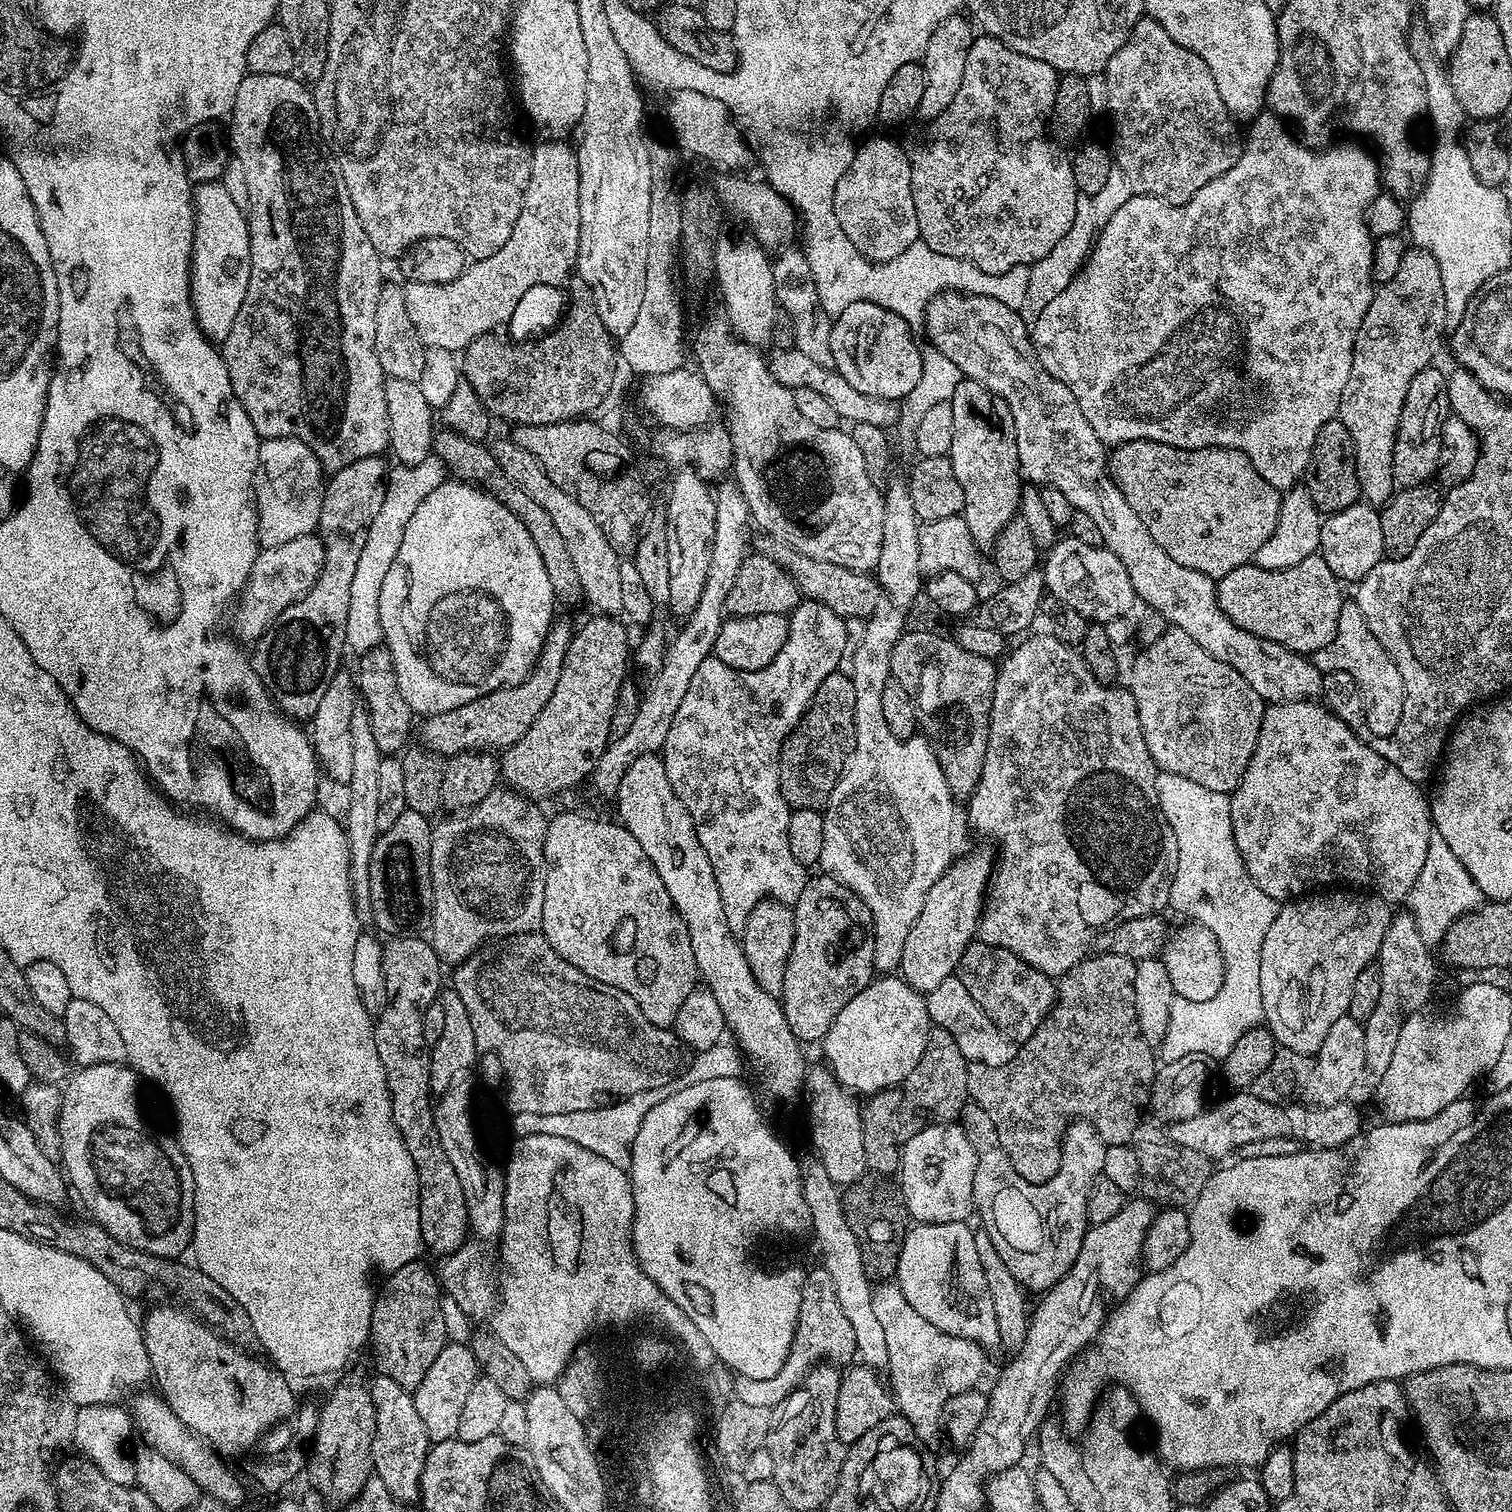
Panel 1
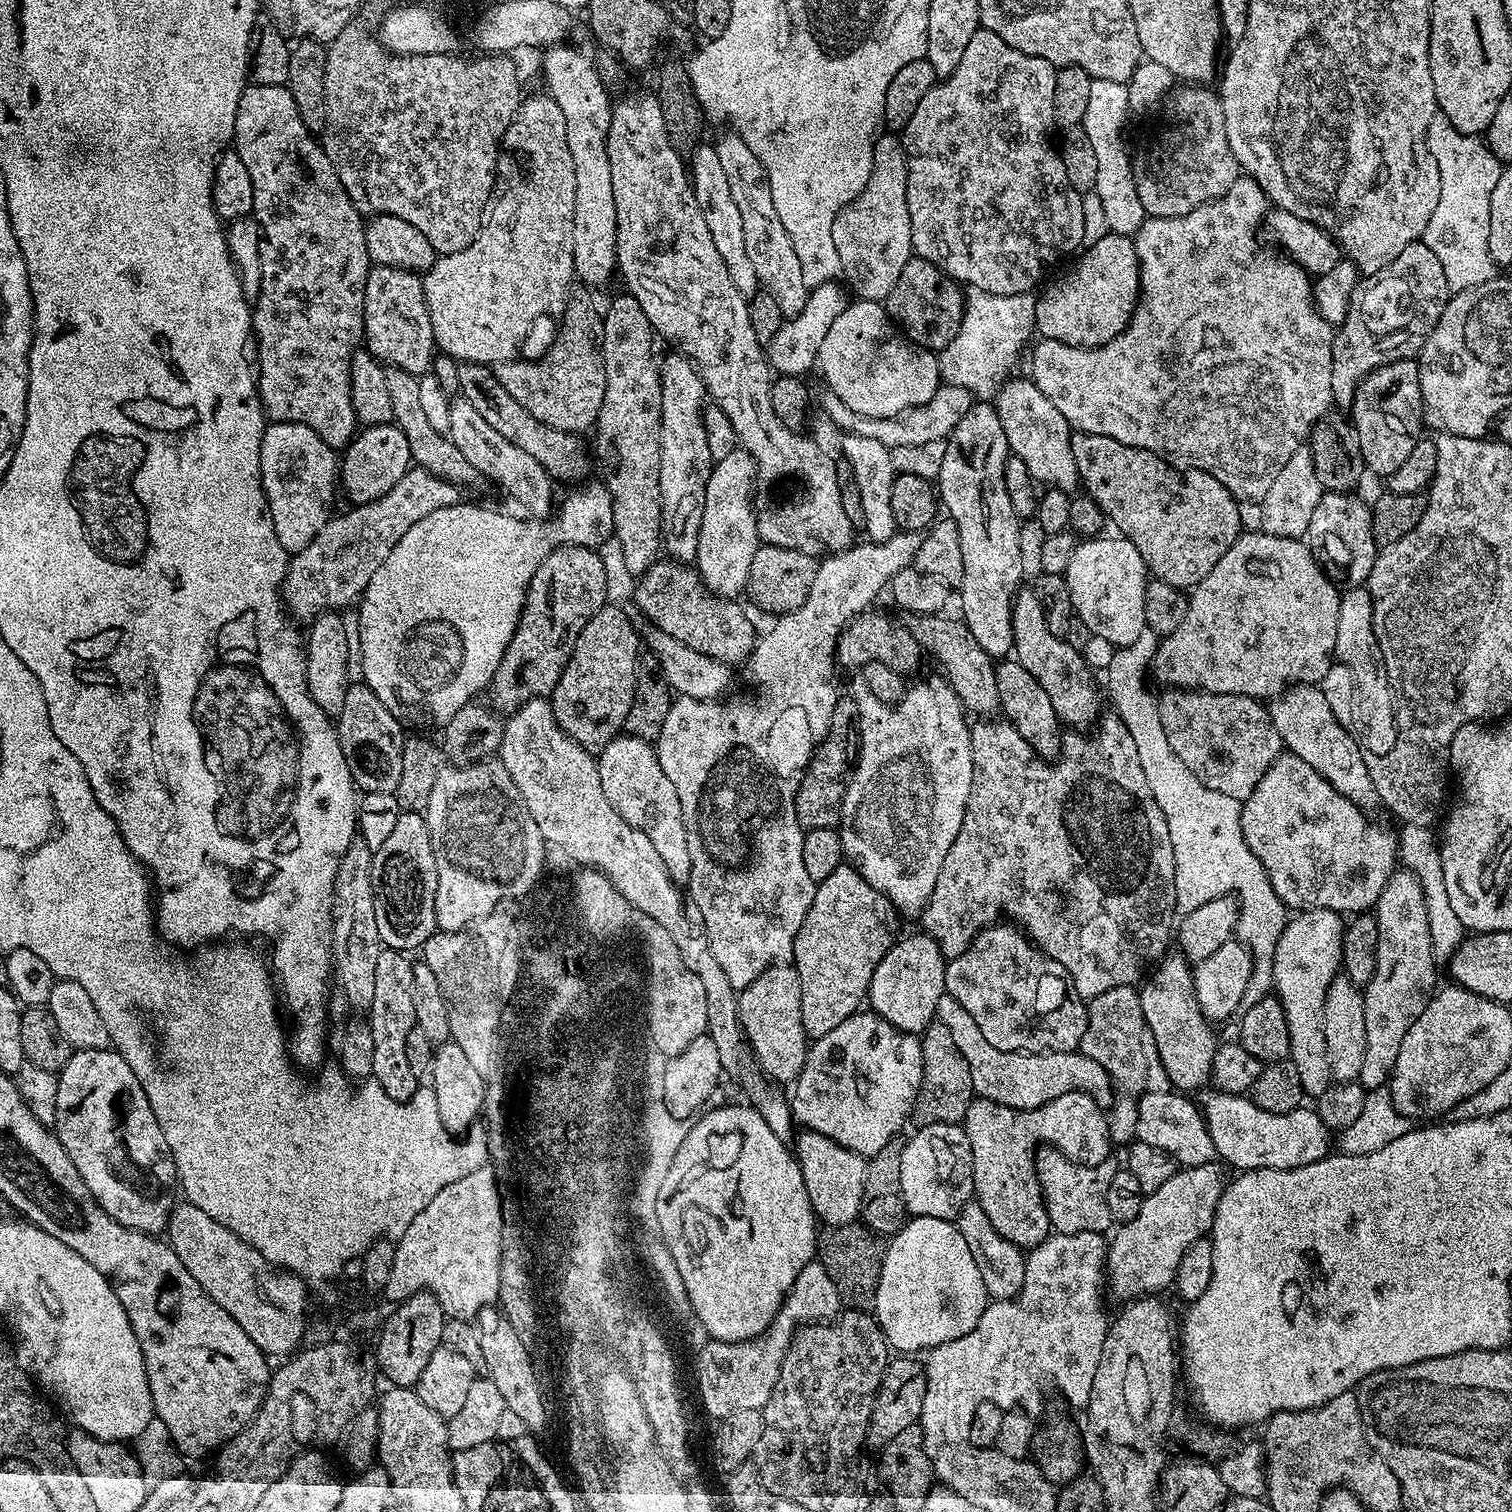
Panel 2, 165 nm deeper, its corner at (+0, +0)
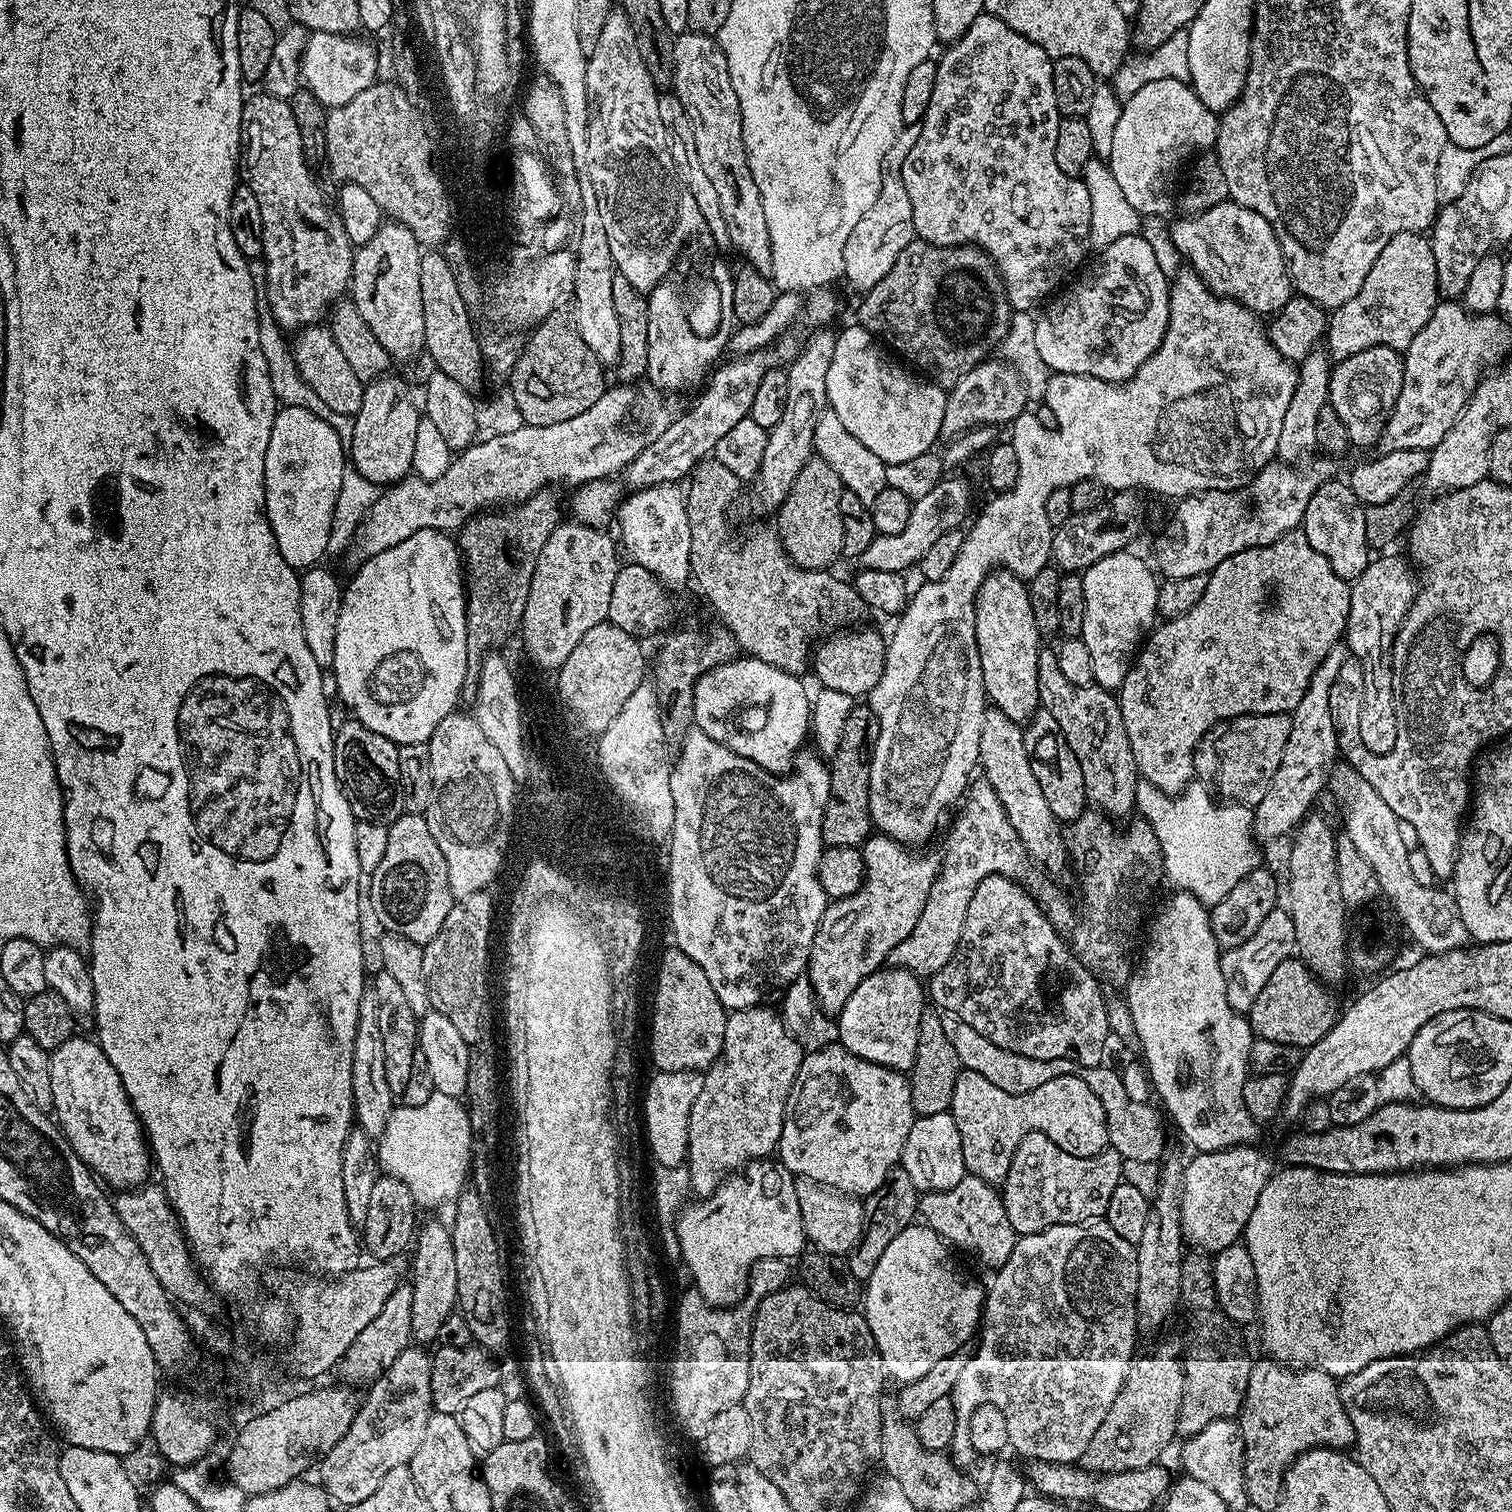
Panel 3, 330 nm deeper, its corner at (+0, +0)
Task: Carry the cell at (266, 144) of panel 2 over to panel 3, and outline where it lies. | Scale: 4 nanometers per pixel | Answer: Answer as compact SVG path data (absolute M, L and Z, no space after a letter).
M259 94L247 101L242 114L242 176L246 187L254 190L262 210L262 257L269 284L270 307L274 318L284 330L299 330L319 325L330 309L349 291L352 283L354 246L346 238L340 213L324 201L324 192L316 185L317 177L303 158L302 139L289 101L276 96Z

